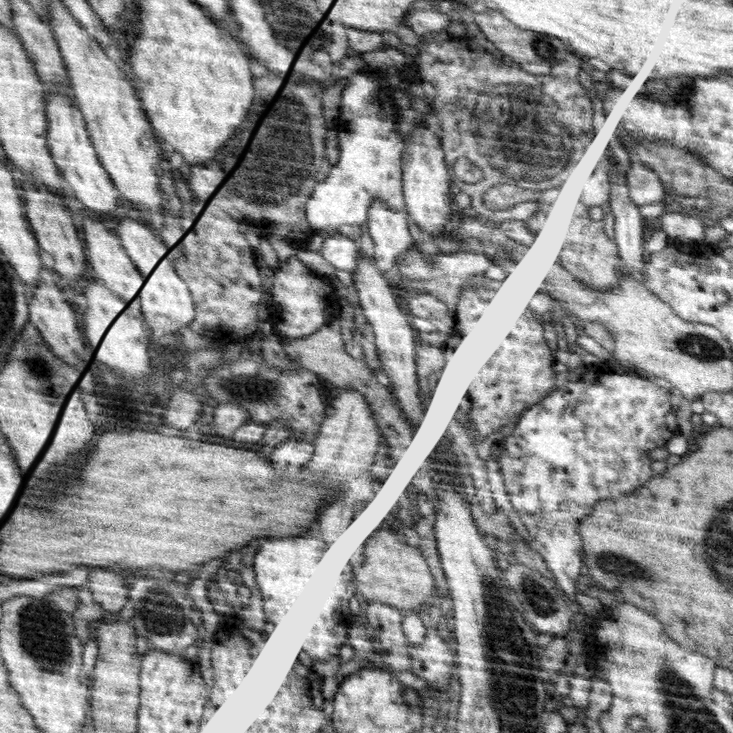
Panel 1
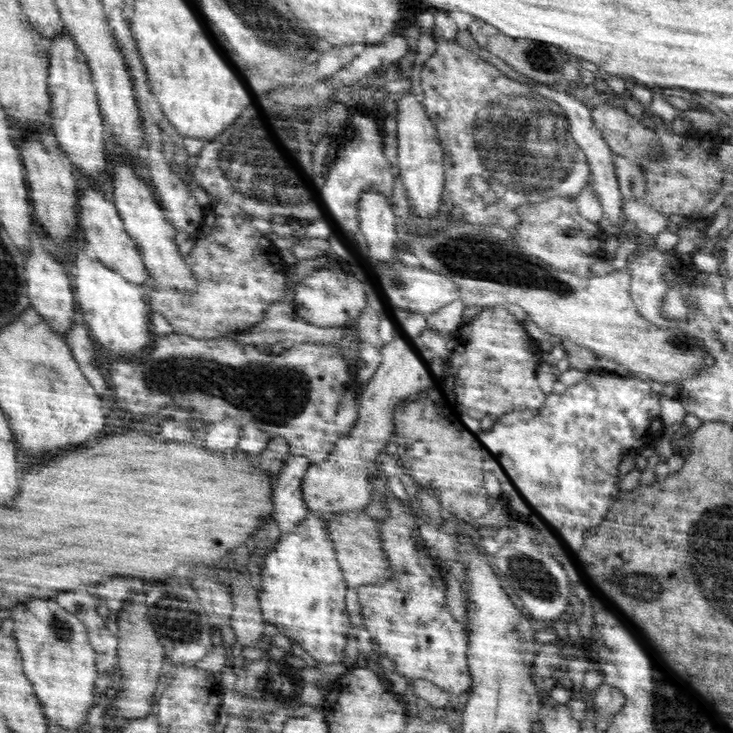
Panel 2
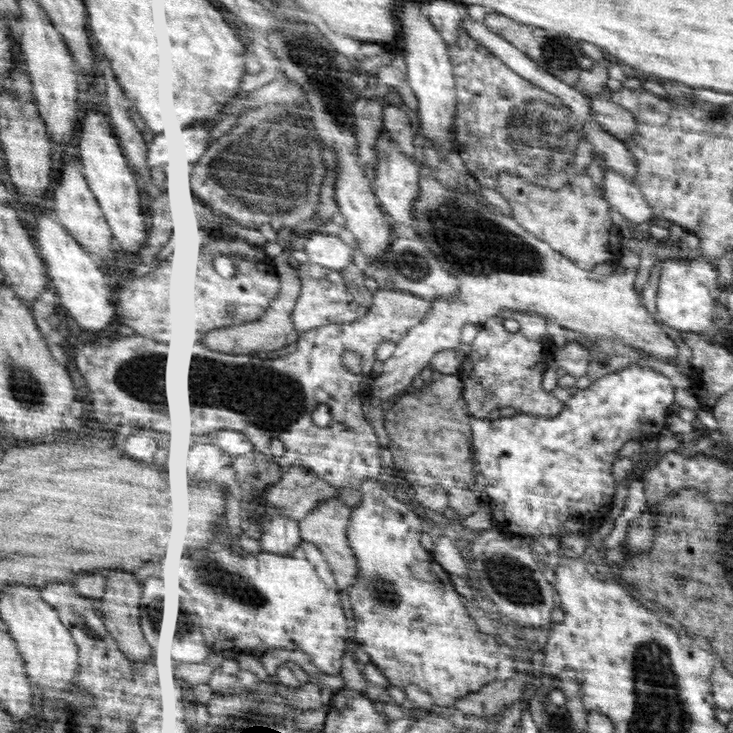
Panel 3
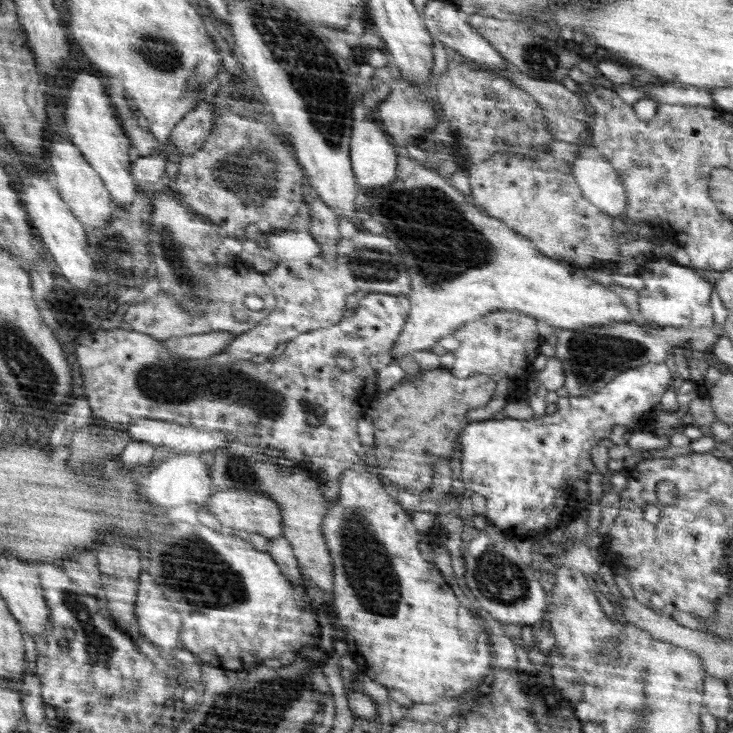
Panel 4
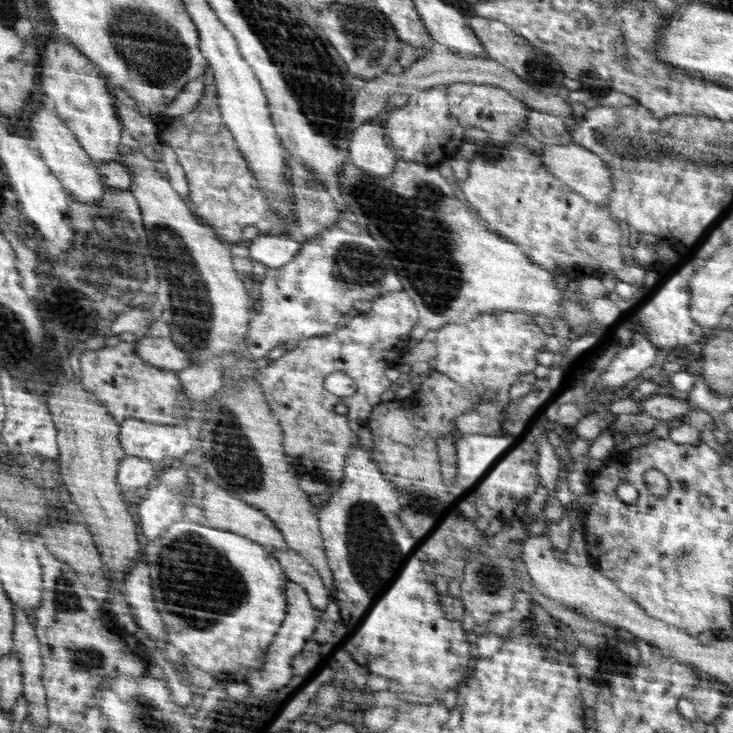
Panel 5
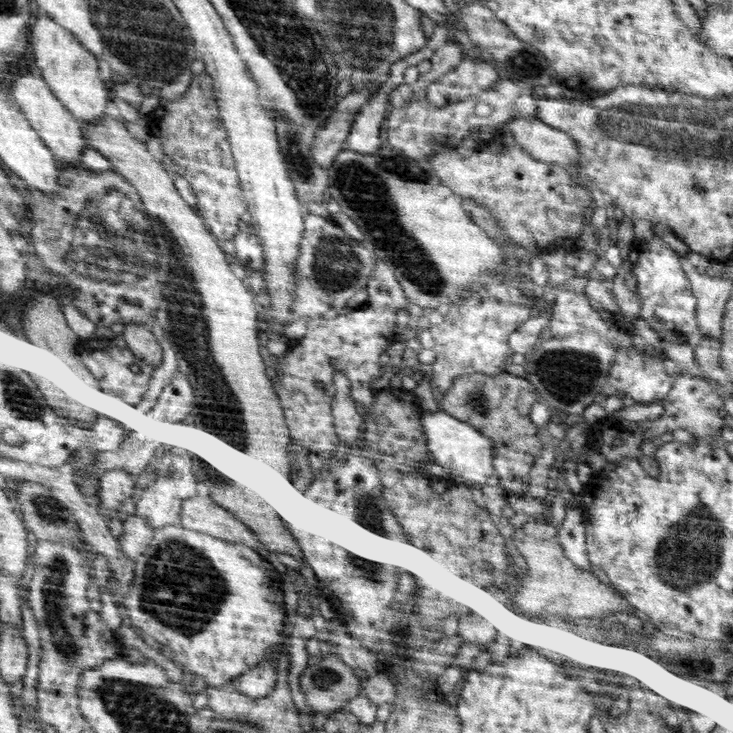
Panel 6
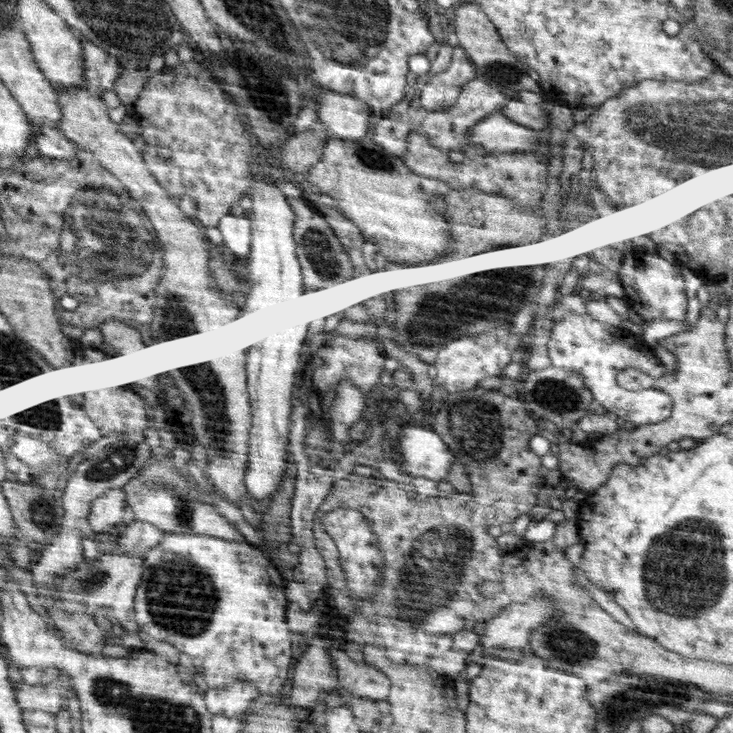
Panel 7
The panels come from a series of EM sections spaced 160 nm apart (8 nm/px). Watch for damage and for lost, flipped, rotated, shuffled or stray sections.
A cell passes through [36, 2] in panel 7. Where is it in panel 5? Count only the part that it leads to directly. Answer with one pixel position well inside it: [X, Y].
[69, 79]

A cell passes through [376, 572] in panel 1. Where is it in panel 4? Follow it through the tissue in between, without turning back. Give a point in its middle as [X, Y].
[237, 467]

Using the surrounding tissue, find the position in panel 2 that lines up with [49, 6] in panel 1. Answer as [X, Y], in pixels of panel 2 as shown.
[69, 0]

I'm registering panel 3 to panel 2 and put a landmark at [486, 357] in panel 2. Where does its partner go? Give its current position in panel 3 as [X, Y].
[503, 350]

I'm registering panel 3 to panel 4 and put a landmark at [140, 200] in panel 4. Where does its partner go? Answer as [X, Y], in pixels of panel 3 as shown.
[130, 200]

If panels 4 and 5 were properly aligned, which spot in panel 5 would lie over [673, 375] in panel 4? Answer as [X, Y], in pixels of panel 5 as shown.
[661, 365]

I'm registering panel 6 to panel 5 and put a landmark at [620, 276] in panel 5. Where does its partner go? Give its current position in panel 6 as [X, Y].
[612, 258]

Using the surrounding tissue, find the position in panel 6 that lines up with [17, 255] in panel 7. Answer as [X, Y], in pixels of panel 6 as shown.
[28, 251]

